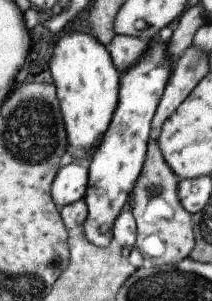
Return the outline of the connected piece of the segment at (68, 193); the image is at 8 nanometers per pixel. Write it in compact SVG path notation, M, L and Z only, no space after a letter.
M74 163L62 167L52 187L55 204L62 208L84 199L89 186L88 167Z

